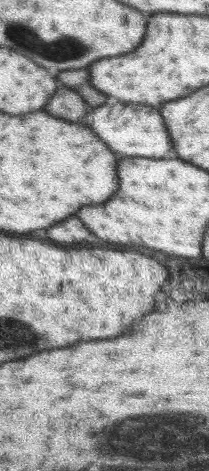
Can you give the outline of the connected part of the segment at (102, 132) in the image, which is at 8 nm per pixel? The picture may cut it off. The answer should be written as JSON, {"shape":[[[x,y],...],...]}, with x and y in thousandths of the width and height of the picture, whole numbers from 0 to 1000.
{"shape":[[[526,214],[440,229],[402,244],[397,265],[426,268],[550,325],[598,325],[579,333],[789,335],[823,331],[828,297],[799,282],[799,268],[751,231],[694,219],[589,219]]]}

